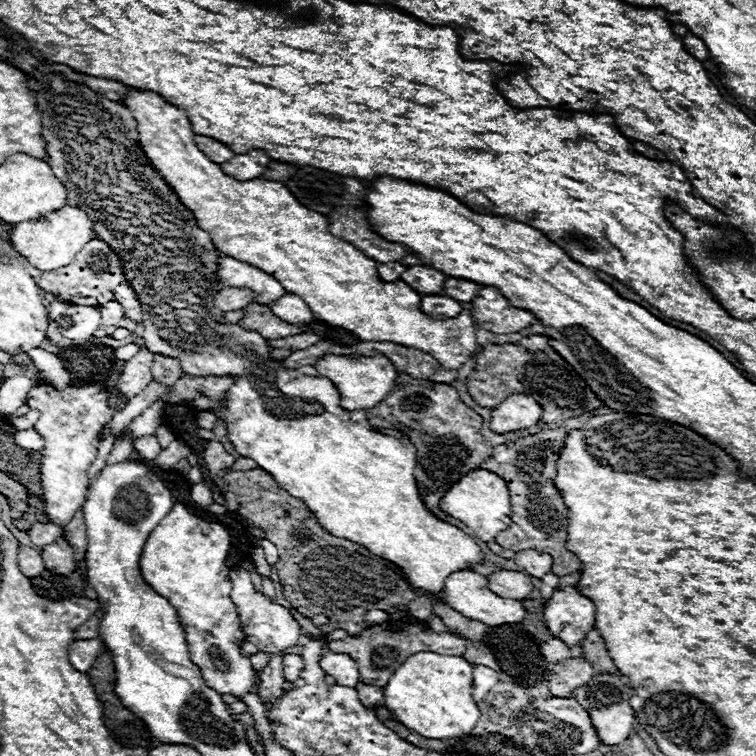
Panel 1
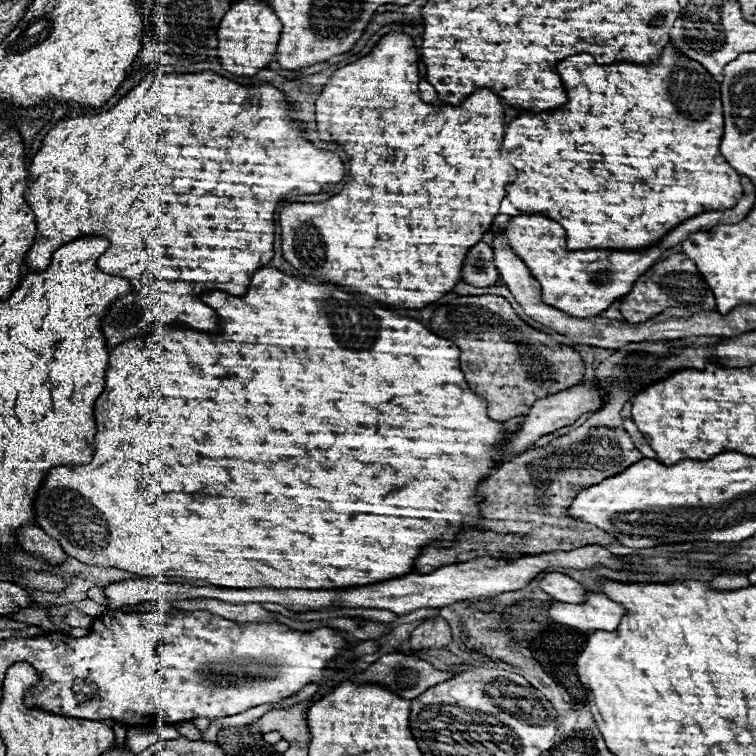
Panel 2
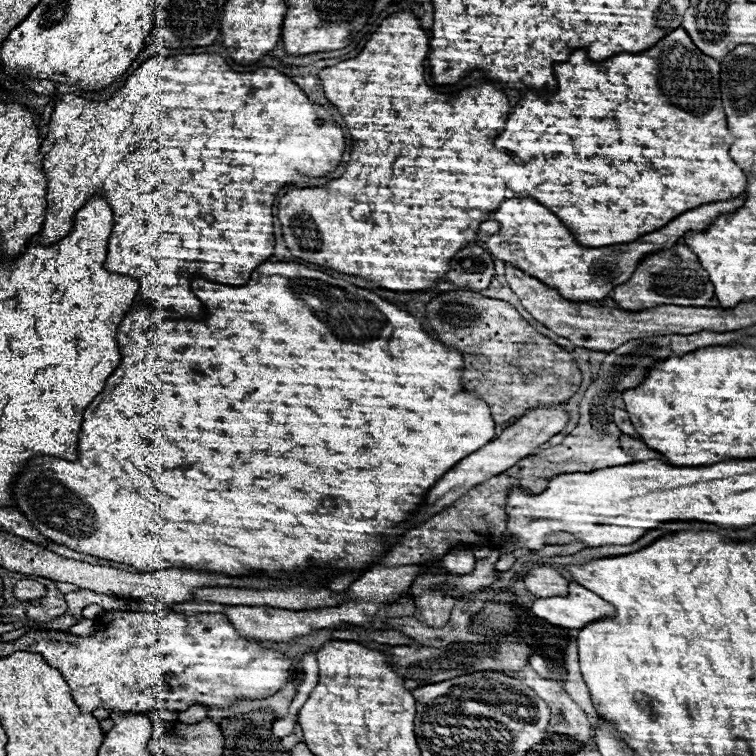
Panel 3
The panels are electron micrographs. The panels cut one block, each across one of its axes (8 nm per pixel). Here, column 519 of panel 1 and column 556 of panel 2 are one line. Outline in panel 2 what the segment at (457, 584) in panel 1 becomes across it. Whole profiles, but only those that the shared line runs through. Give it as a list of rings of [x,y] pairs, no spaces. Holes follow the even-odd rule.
[[[590,592],[582,604],[566,604],[566,602],[552,602],[548,608],[548,616],[558,622],[572,626],[582,632],[594,630],[616,630],[618,622],[624,614],[624,608],[612,602],[606,594]]]

